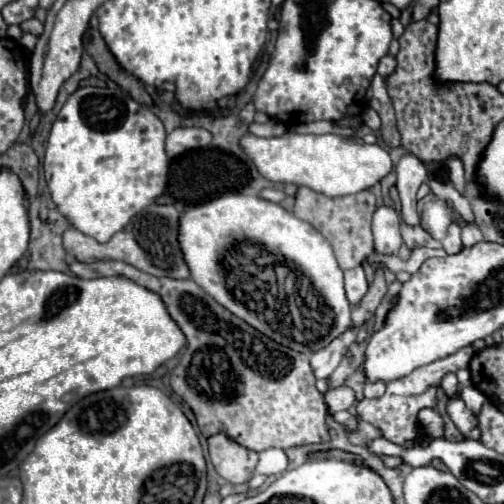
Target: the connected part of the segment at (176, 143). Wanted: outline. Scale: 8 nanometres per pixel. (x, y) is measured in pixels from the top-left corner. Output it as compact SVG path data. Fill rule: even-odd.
M176 128L166 136L166 154L168 158L176 158L188 150L208 148L212 134L204 128Z

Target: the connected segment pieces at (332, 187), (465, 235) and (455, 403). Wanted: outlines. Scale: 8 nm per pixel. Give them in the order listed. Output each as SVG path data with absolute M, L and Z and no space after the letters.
M288 130L288 134L280 138L258 138L258 136L244 136L240 140L246 154L254 160L258 172L282 184L296 184L306 186L314 192L324 196L346 196L356 194L360 190L372 188L378 184L386 174L392 170L390 154L378 144L366 144L354 138L342 138L338 134L296 134Z
M468 224L462 228L462 244L464 246L474 246L476 242L482 242L482 240L484 240L484 236L476 224Z
M452 398L448 402L448 414L452 418L452 422L458 426L458 430L466 436L466 438L476 438L480 440L480 428L476 422L476 416L464 406L462 398Z

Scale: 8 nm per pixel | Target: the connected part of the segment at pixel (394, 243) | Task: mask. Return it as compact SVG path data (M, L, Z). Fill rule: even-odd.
M380 206L372 218L374 246L382 254L396 254L402 246L400 216L392 206Z

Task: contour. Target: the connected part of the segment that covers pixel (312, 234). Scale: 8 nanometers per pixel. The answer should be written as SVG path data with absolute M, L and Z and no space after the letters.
M222 194L206 204L188 206L180 216L180 246L192 280L226 310L268 334L274 342L310 354L326 348L334 338L352 328L352 306L344 290L344 272L328 240L308 222L298 220L280 204L260 196Z

